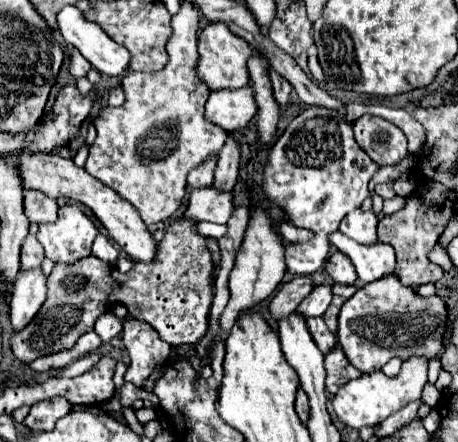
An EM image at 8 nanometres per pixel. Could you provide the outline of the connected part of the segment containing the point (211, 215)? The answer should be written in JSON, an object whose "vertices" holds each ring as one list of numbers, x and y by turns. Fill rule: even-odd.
{"vertices":[[211,186,211,188,201,188,201,190,191,192,185,218,225,224,229,220,231,212,233,212,231,192,223,194]]}

